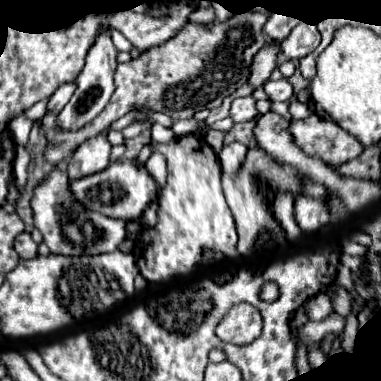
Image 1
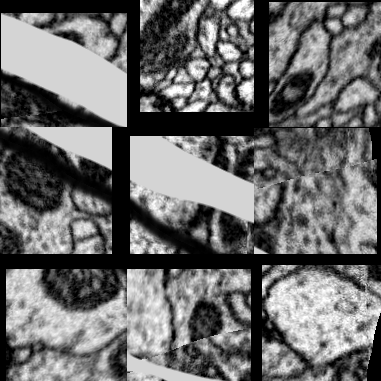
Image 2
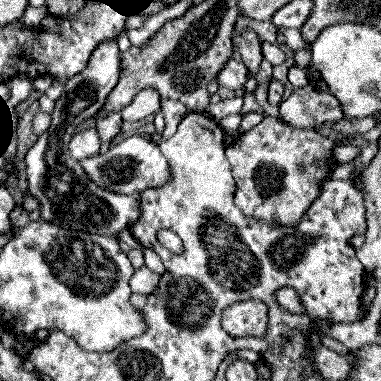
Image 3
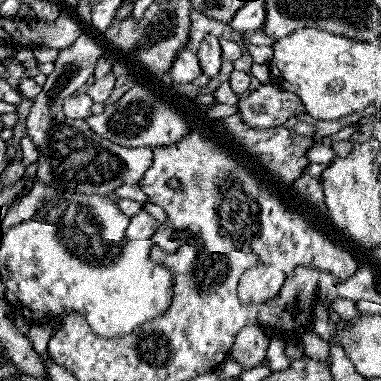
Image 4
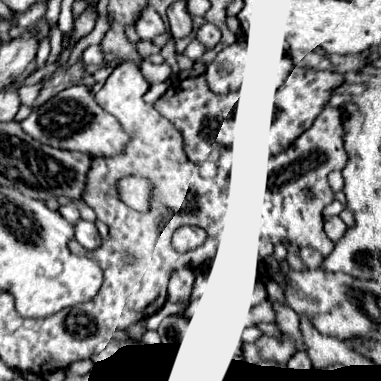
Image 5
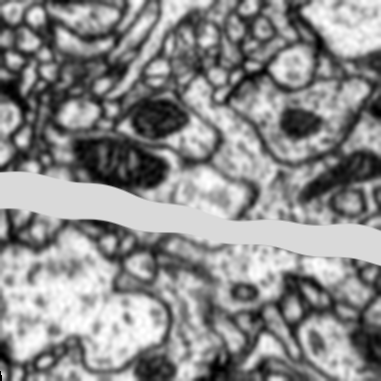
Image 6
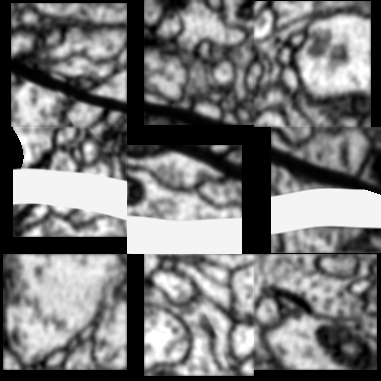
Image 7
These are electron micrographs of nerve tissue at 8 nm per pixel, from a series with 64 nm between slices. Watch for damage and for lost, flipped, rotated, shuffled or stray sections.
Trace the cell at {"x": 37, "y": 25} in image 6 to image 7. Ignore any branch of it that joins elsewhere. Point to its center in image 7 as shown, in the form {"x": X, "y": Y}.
{"x": 54, "y": 36}

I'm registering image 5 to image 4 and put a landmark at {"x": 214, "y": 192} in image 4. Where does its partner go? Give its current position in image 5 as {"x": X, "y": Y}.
{"x": 145, "y": 202}

